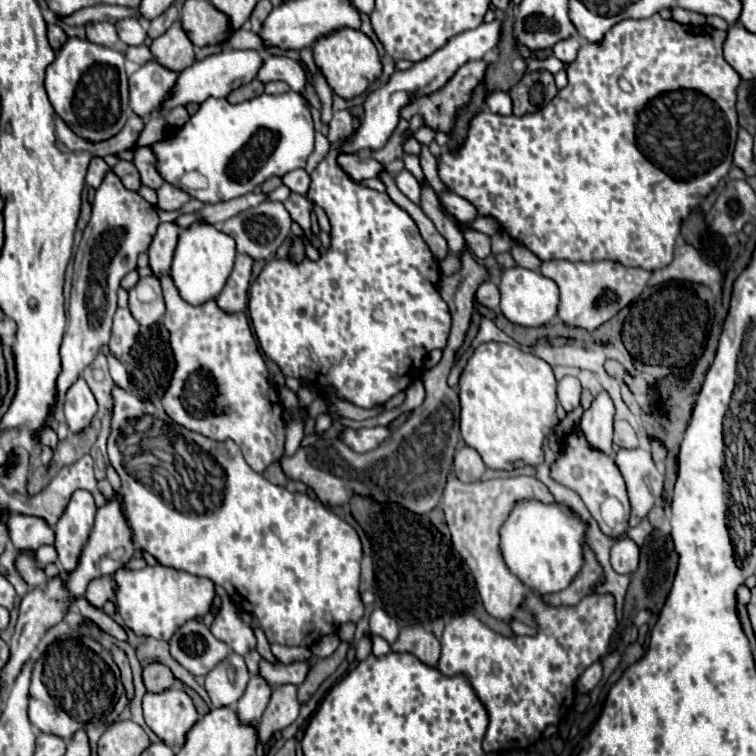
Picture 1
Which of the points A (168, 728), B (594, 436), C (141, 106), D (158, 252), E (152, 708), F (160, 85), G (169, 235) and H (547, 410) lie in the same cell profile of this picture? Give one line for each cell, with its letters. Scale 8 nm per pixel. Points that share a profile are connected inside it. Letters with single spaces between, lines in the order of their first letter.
A E
B
C F
D G
H

